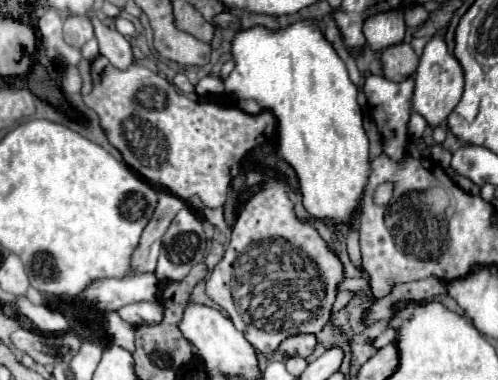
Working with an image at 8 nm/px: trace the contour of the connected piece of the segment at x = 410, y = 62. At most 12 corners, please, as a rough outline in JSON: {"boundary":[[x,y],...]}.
{"boundary":[[408,43],[384,49],[384,77],[404,81],[418,69]]}

